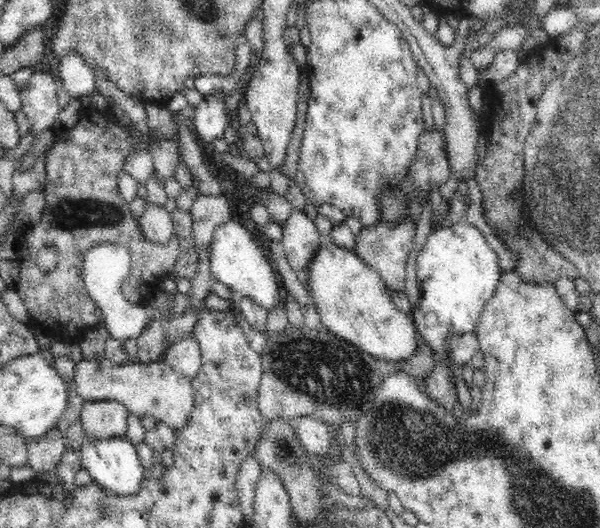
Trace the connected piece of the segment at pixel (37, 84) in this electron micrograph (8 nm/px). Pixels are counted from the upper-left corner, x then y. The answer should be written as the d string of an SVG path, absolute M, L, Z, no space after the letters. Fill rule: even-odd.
M31 74L20 92L21 111L25 113L31 134L37 138L43 130L53 129L59 111L54 74Z

